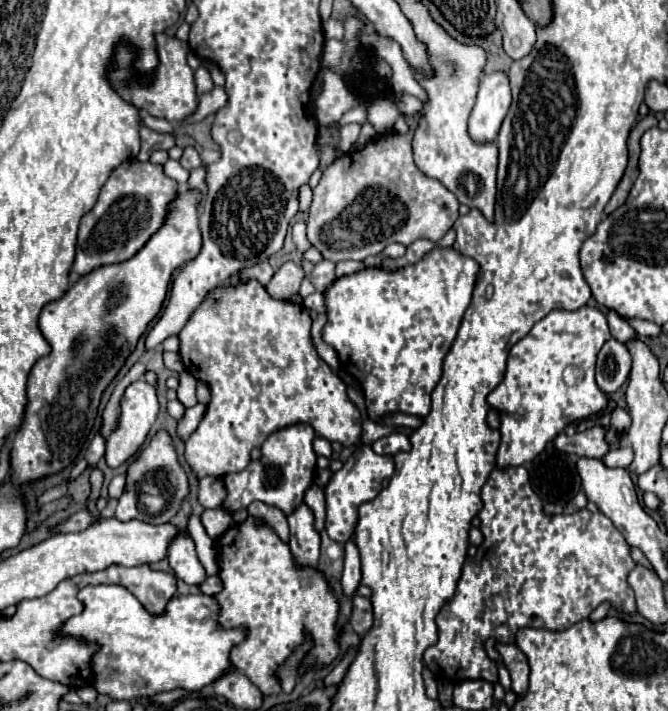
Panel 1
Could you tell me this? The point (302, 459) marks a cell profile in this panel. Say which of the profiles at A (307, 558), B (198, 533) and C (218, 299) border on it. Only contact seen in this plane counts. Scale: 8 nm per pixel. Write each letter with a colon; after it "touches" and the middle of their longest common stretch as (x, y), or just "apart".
A: touches (295, 506)
B: apart
C: touches (290, 425)

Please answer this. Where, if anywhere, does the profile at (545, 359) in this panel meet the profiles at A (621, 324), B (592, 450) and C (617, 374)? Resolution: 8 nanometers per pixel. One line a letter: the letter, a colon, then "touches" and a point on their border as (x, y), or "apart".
A: touches (607, 325)
B: touches (554, 437)
C: touches (595, 370)

